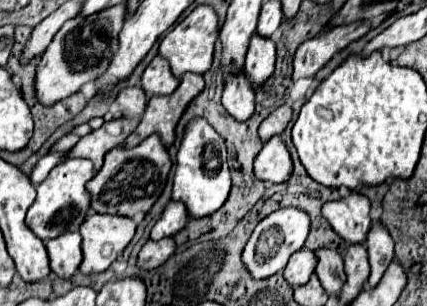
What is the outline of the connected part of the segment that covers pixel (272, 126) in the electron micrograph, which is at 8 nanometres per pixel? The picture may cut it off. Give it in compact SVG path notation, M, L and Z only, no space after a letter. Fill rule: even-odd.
M287 104L279 106L275 112L271 112L271 116L267 116L261 126L259 126L259 138L263 142L271 140L277 134L283 134L283 130L287 128L287 124L291 122L291 108Z

